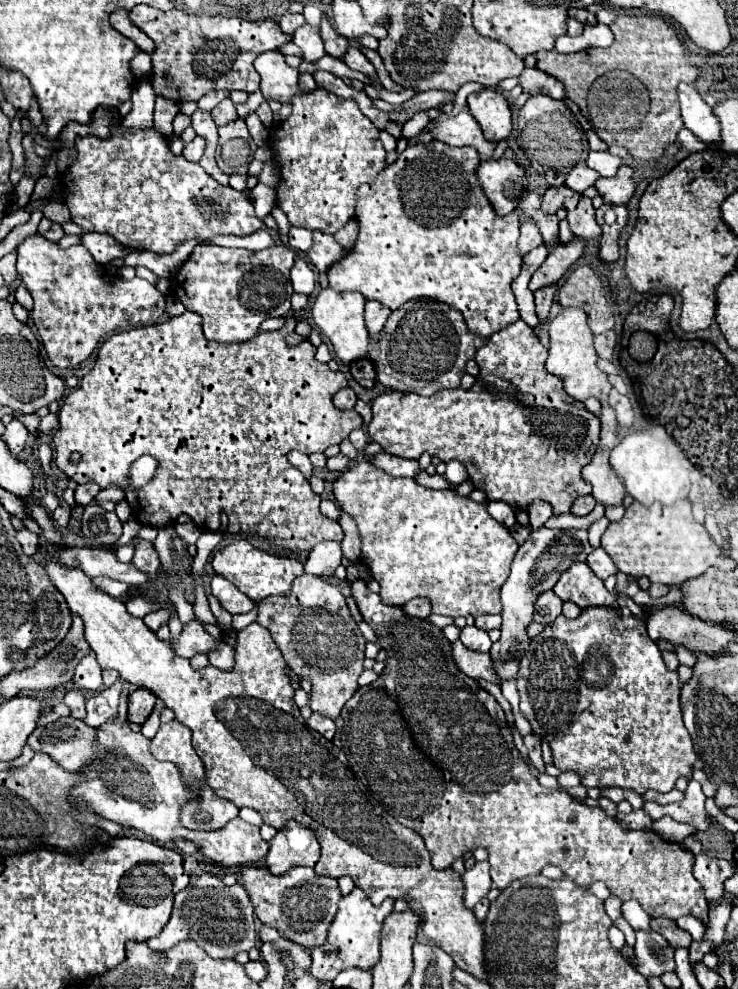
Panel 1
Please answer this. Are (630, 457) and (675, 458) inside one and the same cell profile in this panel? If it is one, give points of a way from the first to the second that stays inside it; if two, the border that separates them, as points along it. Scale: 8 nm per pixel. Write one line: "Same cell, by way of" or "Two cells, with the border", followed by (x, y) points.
Same cell, by way of (653, 460)

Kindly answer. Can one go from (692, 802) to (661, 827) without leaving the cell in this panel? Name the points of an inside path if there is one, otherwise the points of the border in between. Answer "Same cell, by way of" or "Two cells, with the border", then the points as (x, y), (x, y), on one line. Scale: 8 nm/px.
Two cells, with the border (653, 821), (659, 820), (662, 816), (671, 816), (678, 822), (690, 824), (697, 831)

